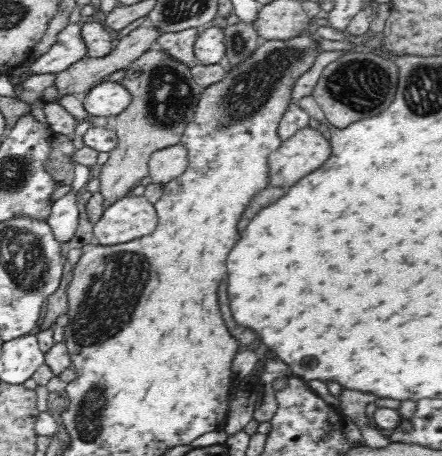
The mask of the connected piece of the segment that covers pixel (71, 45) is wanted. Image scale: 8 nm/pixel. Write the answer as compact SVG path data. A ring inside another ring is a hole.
M69 23L57 34L55 43L43 55L32 61L25 61L9 72L10 76L34 76L37 74L58 74L71 64L87 56L86 45L80 37L80 23Z

